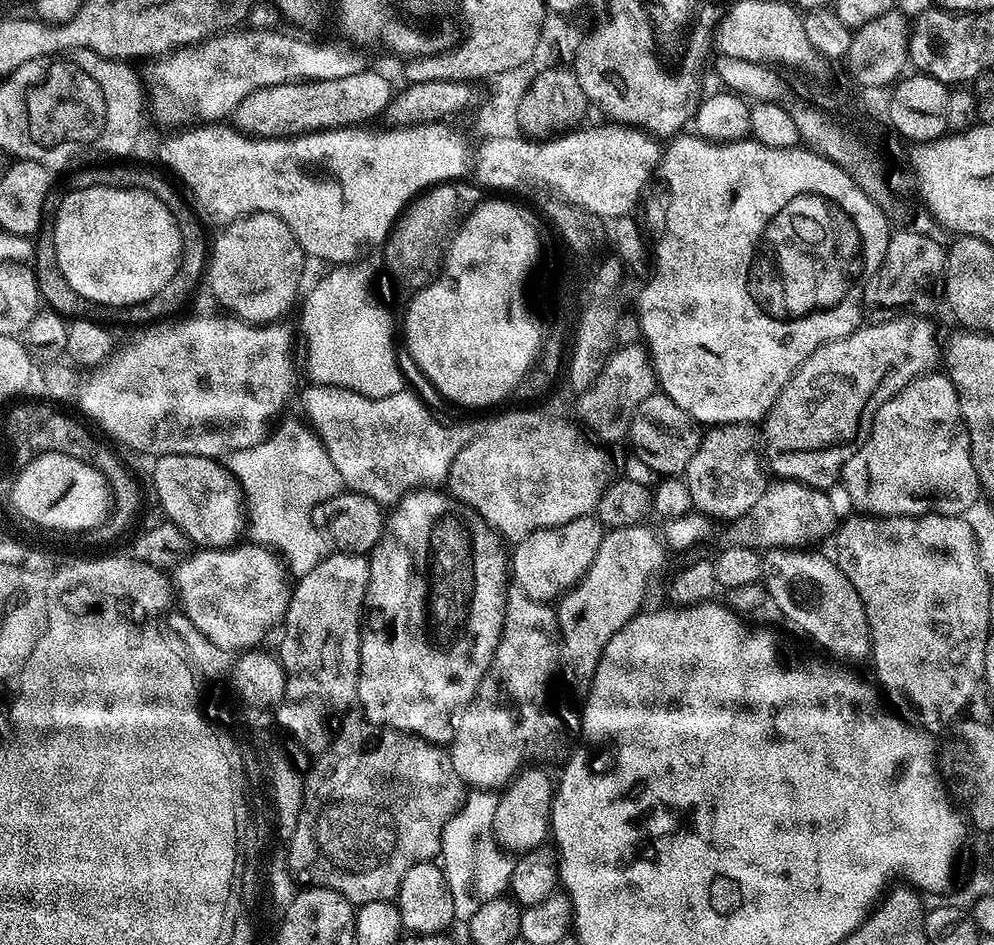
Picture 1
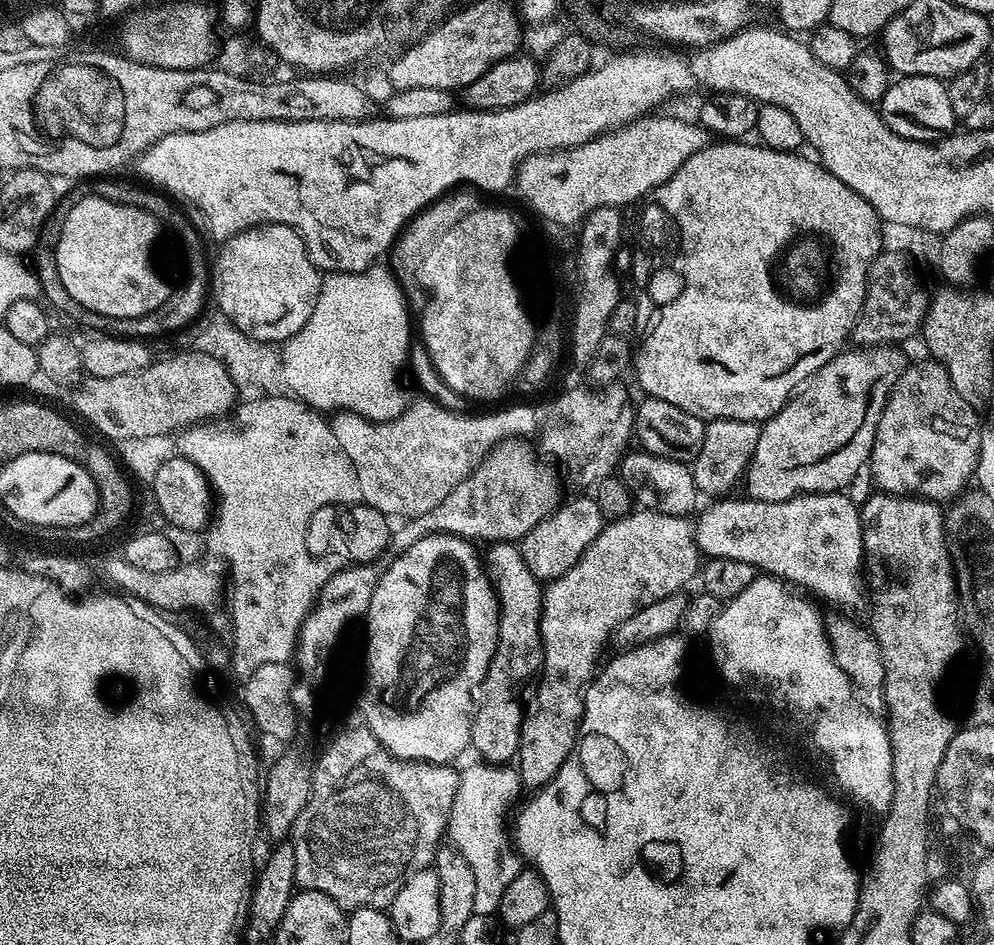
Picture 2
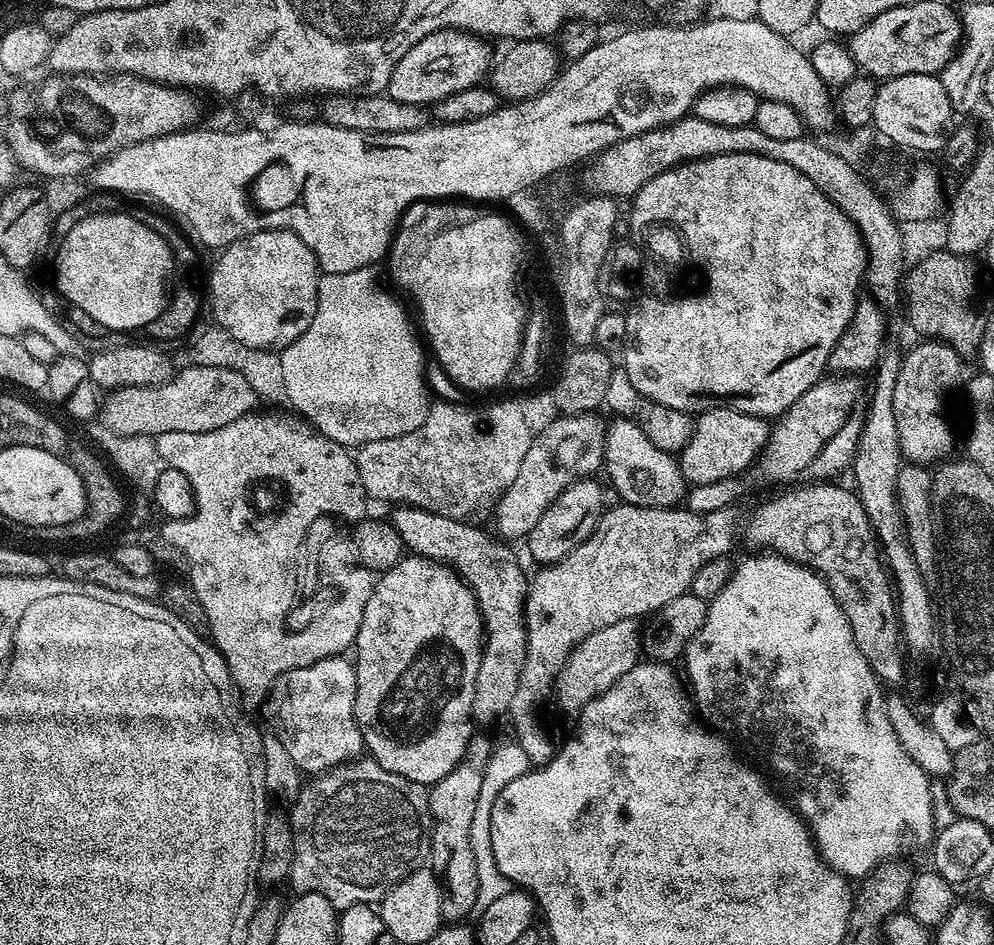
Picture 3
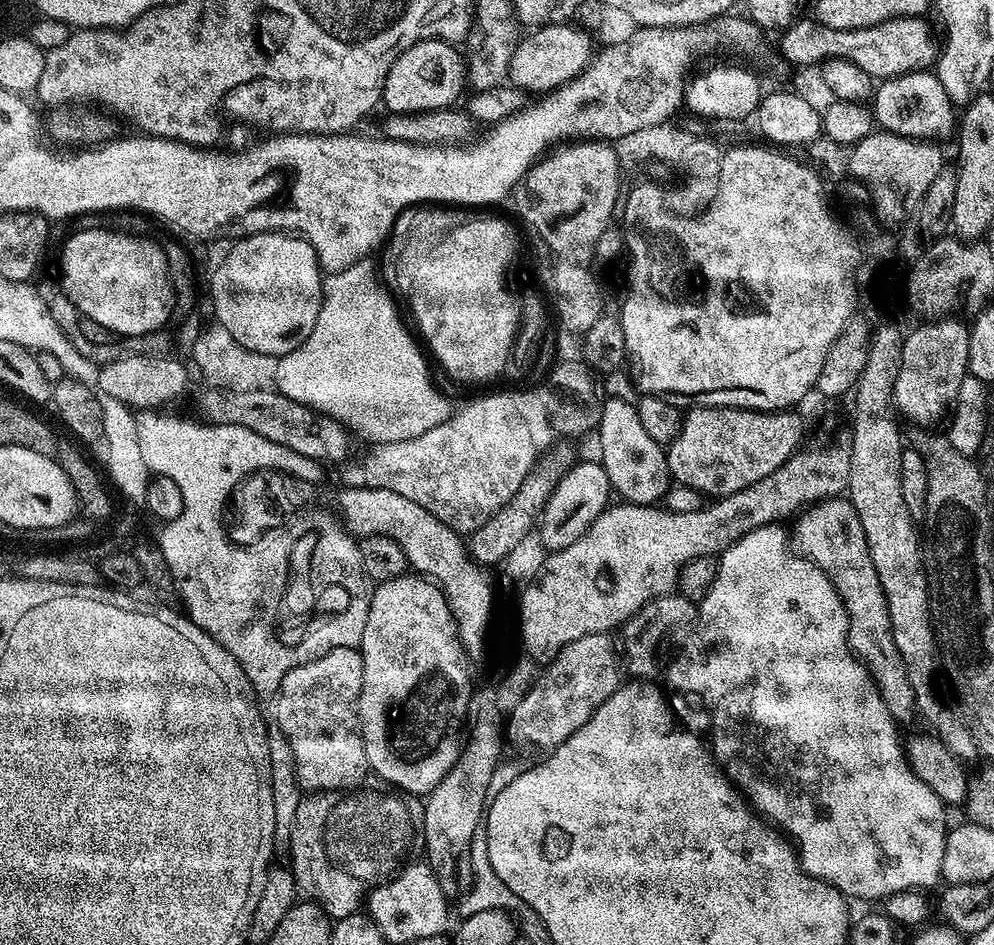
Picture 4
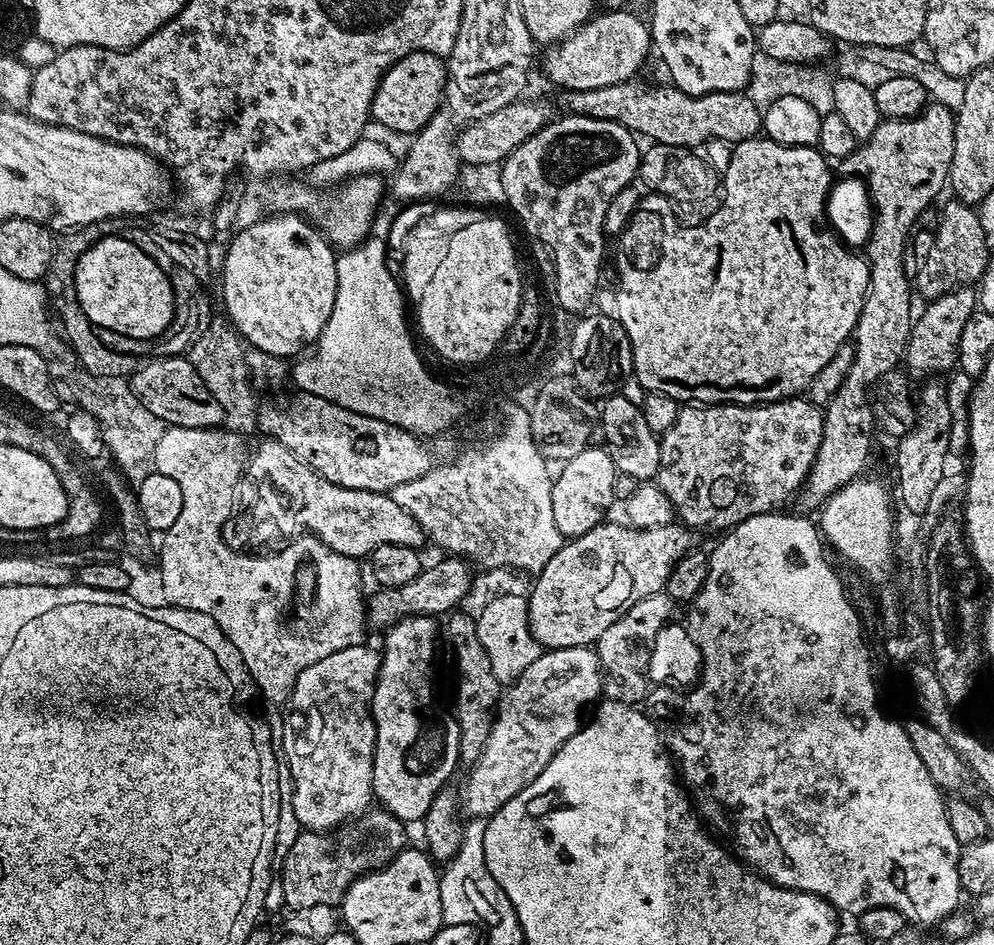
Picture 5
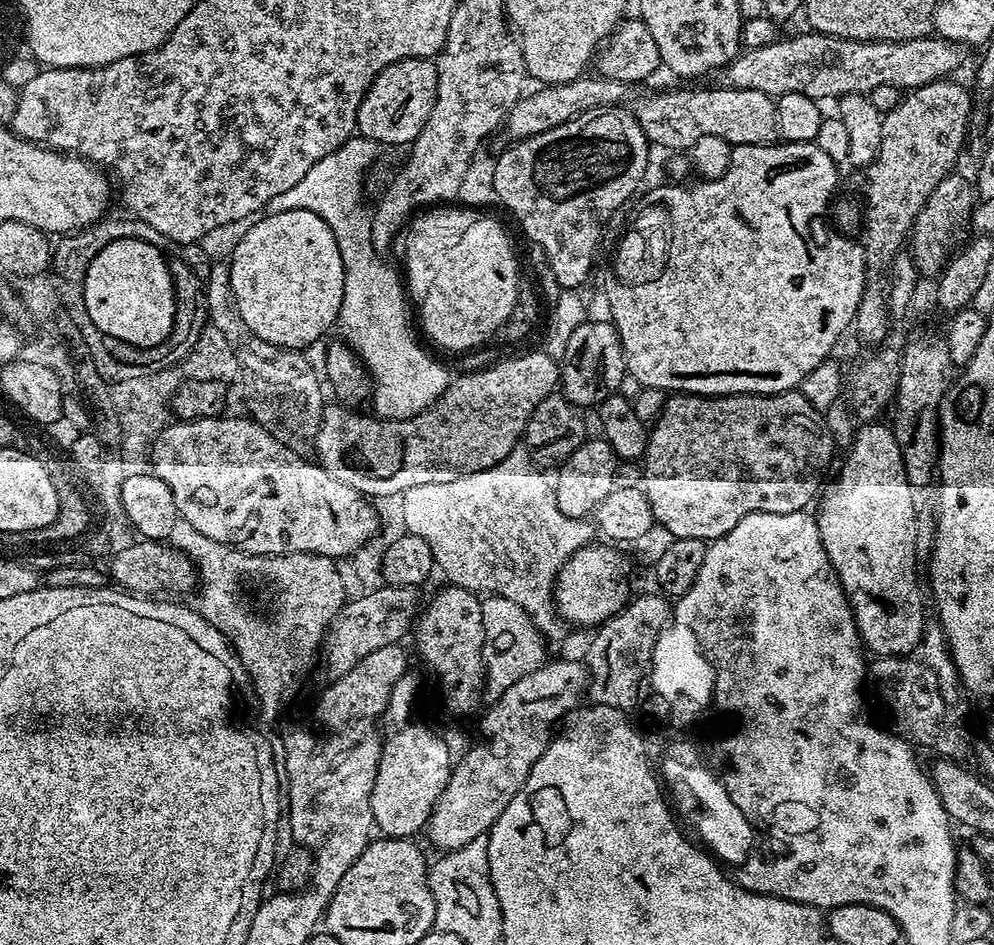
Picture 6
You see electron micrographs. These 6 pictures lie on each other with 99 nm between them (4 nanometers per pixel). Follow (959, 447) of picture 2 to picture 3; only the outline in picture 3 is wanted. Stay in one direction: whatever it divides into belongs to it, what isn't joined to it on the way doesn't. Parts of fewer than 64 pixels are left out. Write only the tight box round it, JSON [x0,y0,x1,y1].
[894,339,965,466]

